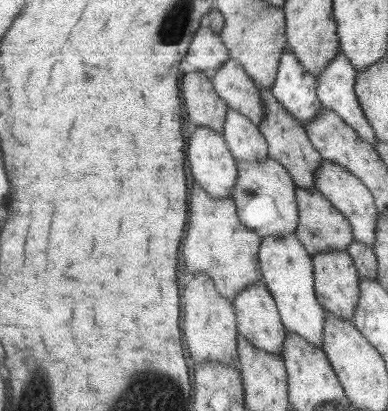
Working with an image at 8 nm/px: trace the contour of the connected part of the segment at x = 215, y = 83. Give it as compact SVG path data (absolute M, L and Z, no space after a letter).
M234 58L224 60L211 74L210 81L219 99L228 108L235 110L255 126L263 122L265 109L259 99L258 87Z

